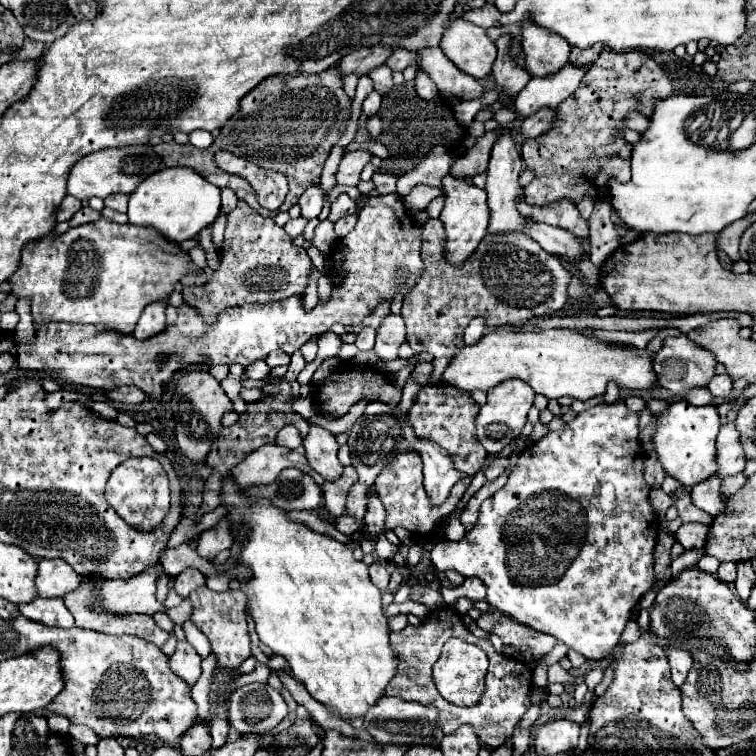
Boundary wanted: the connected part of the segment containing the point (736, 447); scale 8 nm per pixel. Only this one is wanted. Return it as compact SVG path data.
M725 423L717 437L717 465L719 465L719 477L735 475L745 469L747 455L743 453L739 431L735 429L735 423Z

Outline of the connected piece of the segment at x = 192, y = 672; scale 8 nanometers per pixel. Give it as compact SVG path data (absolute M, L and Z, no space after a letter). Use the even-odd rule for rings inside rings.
M179 641L177 651L169 657L171 671L179 675L183 681L187 681L189 685L197 683L201 675L201 661L203 659L199 657L199 653L187 641Z

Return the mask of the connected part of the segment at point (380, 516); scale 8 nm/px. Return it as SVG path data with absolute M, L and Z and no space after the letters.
M373 485L373 489L367 491L367 513L365 513L365 527L369 537L379 537L379 533L383 531L383 523L385 523L385 507L379 501Z

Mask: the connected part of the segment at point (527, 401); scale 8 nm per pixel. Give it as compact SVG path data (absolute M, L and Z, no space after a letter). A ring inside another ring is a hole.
M507 379L497 387L493 387L491 391L487 391L487 401L475 419L475 427L477 427L477 439L489 455L501 453L505 445L509 445L521 433L527 421L527 413L533 405L533 399L535 399L535 391L519 379Z

